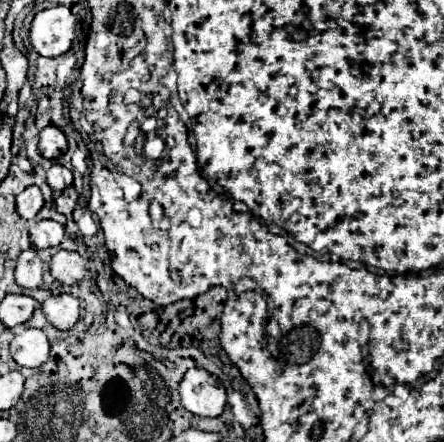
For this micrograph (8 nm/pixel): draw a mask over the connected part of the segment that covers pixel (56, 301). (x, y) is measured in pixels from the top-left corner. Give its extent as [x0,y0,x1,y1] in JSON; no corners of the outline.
[43,294,79,330]

